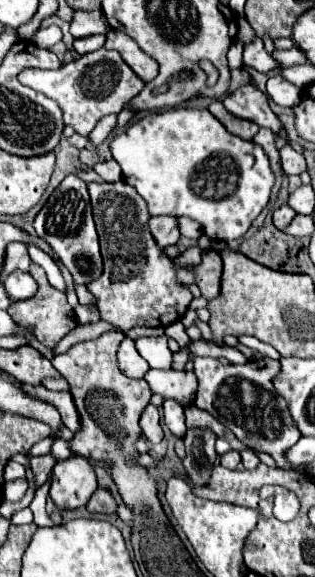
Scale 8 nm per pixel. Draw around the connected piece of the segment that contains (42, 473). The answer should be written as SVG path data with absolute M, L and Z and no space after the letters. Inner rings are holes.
M47 454L47 456L35 456L35 458L31 458L29 464L31 464L33 484L35 484L35 488L39 488L47 480L51 468L55 466L55 460L53 460L51 454Z

